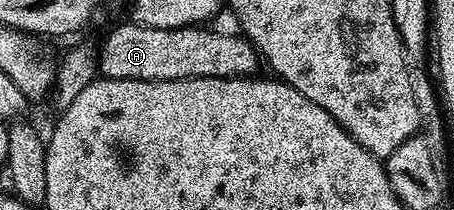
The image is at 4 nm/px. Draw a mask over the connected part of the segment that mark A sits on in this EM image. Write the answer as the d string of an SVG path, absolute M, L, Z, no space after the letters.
M127 23L128 25L120 25L117 29L112 29L108 33L108 38L104 42L99 42L98 58L99 72L104 77L116 77L118 79L134 79L137 83L141 81L177 81L178 79L190 79L191 77L246 77L257 72L256 61L258 65L258 54L256 48L249 43L247 37L243 35L235 35L231 37L228 33L211 33L208 27L185 27L183 29L155 29L154 27L146 27L135 23Z

